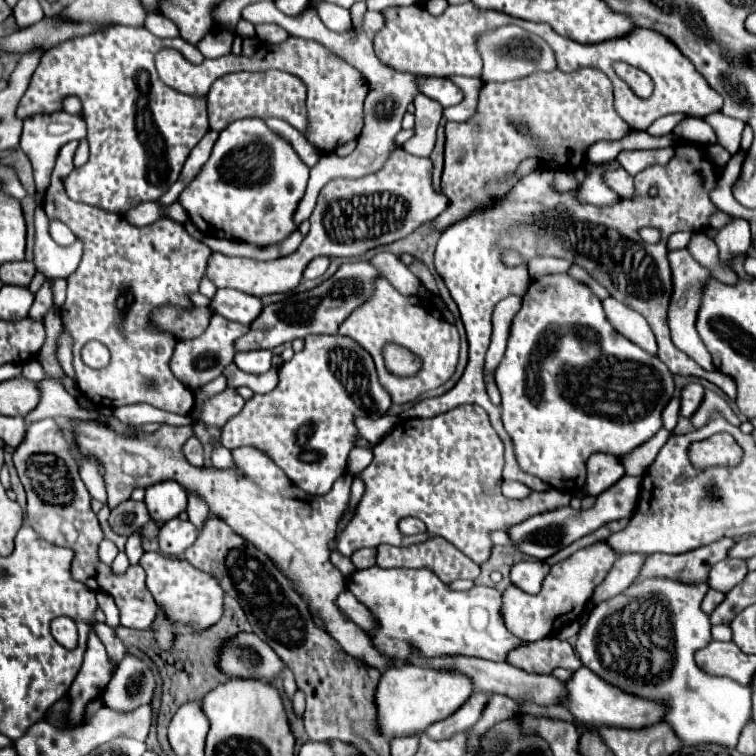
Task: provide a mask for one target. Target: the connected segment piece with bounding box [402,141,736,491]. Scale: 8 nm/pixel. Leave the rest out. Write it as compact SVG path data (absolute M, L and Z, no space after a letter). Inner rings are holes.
M686 142L695 143L696 155L690 153L674 155L665 166L666 169L659 165L643 169L634 176L636 193L630 199L620 199L614 205L594 207L588 203L580 203L578 201L580 189L572 189L564 193L556 191L552 185L552 175L556 171L538 167L536 171L530 173L530 177L520 179L514 191L510 191L510 195L506 195L502 203L494 203L494 207L486 207L486 211L474 211L474 215L466 215L466 219L460 219L458 223L446 227L436 246L434 265L442 275L446 287L450 289L452 299L458 305L468 335L470 359L464 375L446 395L418 401L410 409L402 411L402 417L434 417L458 405L466 405L466 403L480 405L490 415L490 423L506 447L504 451L506 463L502 471L504 481L518 481L536 491L548 489L544 481L538 481L538 477L522 473L522 469L518 467L512 451L512 441L506 435L500 421L500 411L498 407L492 405L482 379L484 353L488 349L490 333L492 333L492 323L490 323L492 309L500 299L508 295L522 297L526 293L530 279L524 269L534 257L566 259L568 263L586 269L588 275L592 275L602 287L606 287L614 299L626 303L628 307L644 315L644 319L648 321L648 325L652 327L658 339L658 359L662 359L662 363L666 363L672 373L708 379L710 383L718 385L730 399L736 399L736 383L720 371L704 371L694 359L678 351L670 341L670 331L666 323L666 309L672 291L670 265L666 259L668 255L666 239L676 231L696 233L706 229L710 225L710 215L718 211L718 207L710 199L710 193L718 187L720 171L706 157L704 147L699 146L700 143ZM652 185L660 187L660 193L648 197L648 189ZM644 225L662 231L658 243L650 245L638 237L638 229ZM502 251L520 253L524 263L520 263L518 267L508 267L502 261Z

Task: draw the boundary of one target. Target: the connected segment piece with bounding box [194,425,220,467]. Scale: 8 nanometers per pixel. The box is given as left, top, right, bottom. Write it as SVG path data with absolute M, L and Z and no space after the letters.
M194 425L194 435L202 439L204 449L206 449L206 467L210 467L210 439L220 439L220 429L218 427L204 427L204 425Z

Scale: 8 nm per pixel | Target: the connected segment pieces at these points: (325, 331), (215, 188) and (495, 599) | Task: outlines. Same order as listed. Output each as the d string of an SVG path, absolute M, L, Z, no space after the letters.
M356 261L356 263L342 263L340 269L320 283L318 287L294 293L292 297L286 297L284 301L270 303L262 309L262 313L252 321L250 331L236 339L236 351L256 351L256 349L274 349L286 341L294 341L298 337L306 335L330 335L336 333L342 321L358 307L362 305L370 293L372 293L372 281L378 277L378 271L368 261Z
M238 119L218 135L206 167L178 201L188 211L190 221L210 237L272 245L296 229L292 215L304 195L308 171L290 143L268 129L262 119Z
M370 567L346 577L348 591L378 619L380 627L370 631L374 645L392 657L406 663L410 649L420 649L426 657L436 655L470 655L490 661L504 661L506 653L522 641L514 637L502 621L502 595L492 587L472 587L470 591L450 591L428 569L382 569Z

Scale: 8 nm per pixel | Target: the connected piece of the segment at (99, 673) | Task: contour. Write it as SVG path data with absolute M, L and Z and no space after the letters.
M90 629L90 643L84 657L84 665L68 691L68 695L72 697L72 707L68 711L70 725L80 725L86 703L102 695L110 677L112 677L112 665L108 661L106 647L98 639L94 629Z

